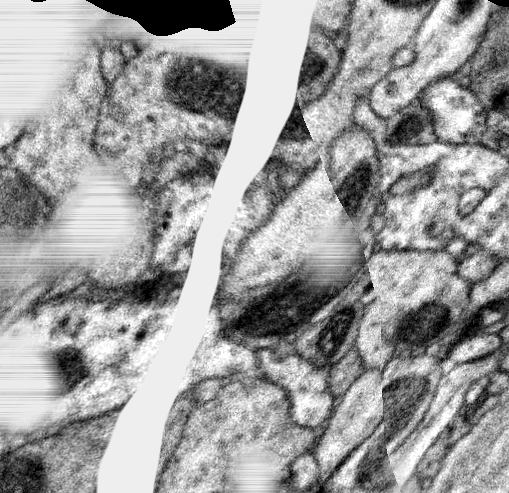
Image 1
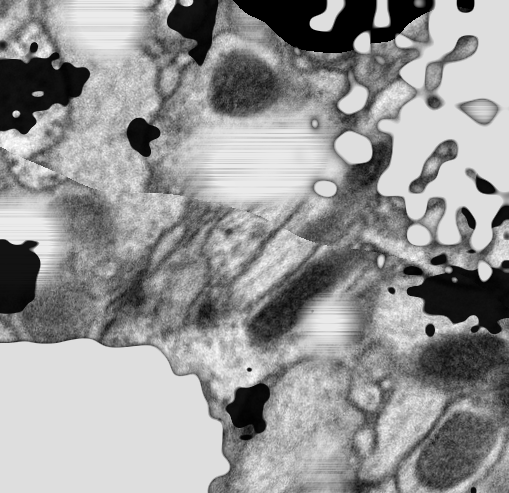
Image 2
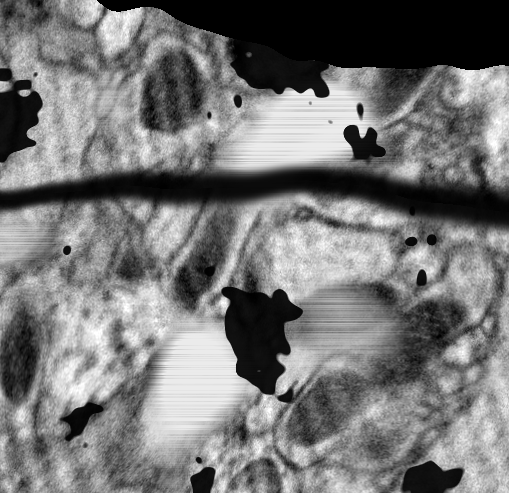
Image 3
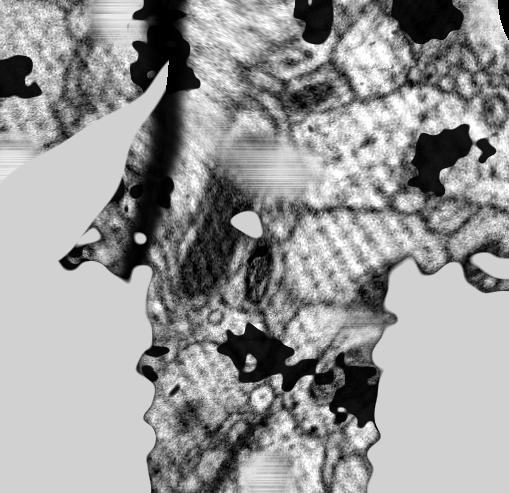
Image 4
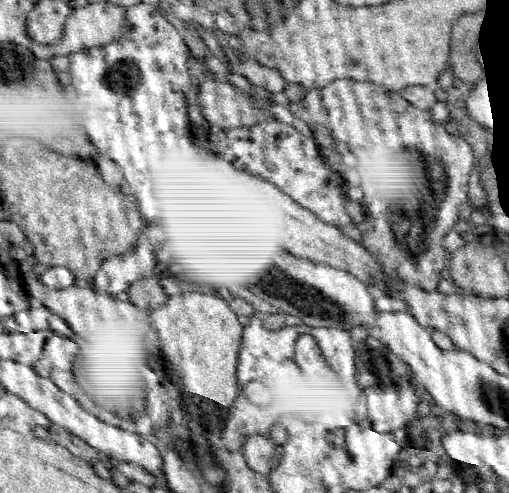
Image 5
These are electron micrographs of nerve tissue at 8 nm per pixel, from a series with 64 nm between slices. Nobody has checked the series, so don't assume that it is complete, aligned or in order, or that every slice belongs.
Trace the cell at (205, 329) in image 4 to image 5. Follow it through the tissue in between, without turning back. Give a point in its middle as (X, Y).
(113, 276)

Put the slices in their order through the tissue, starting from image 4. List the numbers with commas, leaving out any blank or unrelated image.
4, 1, 5, 2, 3

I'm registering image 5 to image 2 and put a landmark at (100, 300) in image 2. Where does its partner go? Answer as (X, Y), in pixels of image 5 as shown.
(191, 11)

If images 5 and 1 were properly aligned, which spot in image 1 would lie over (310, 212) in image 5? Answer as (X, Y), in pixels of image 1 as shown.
(276, 214)

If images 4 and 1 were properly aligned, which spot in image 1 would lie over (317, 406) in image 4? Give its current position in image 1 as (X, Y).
(365, 490)

